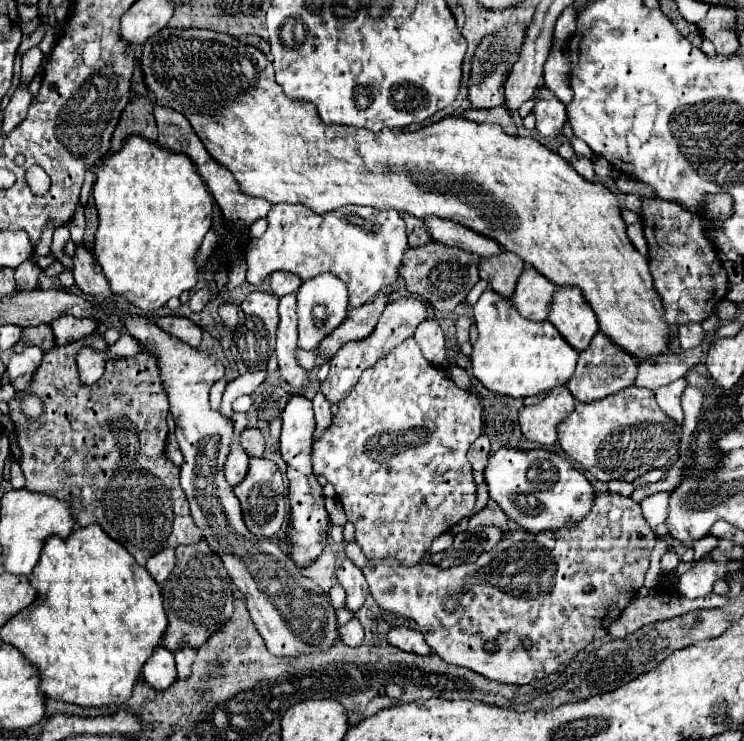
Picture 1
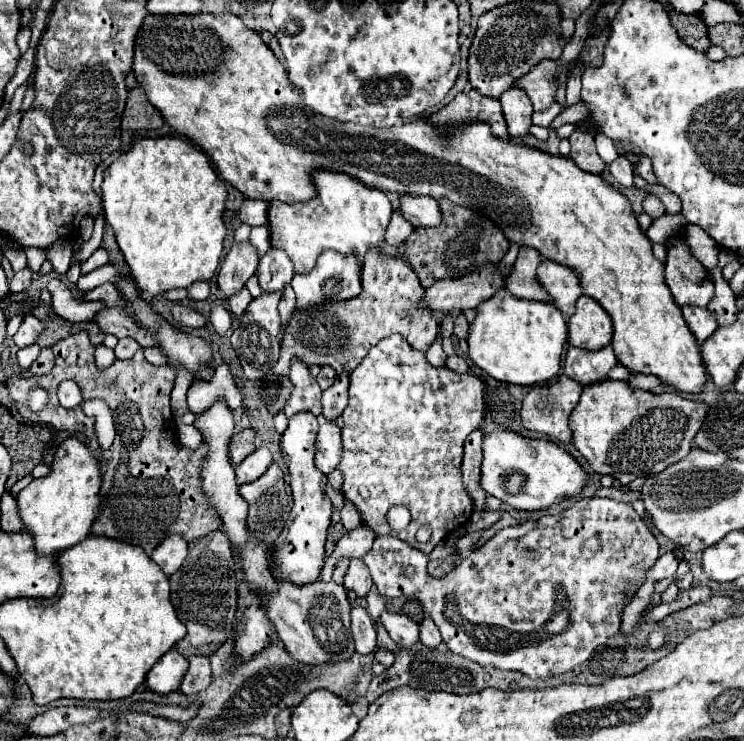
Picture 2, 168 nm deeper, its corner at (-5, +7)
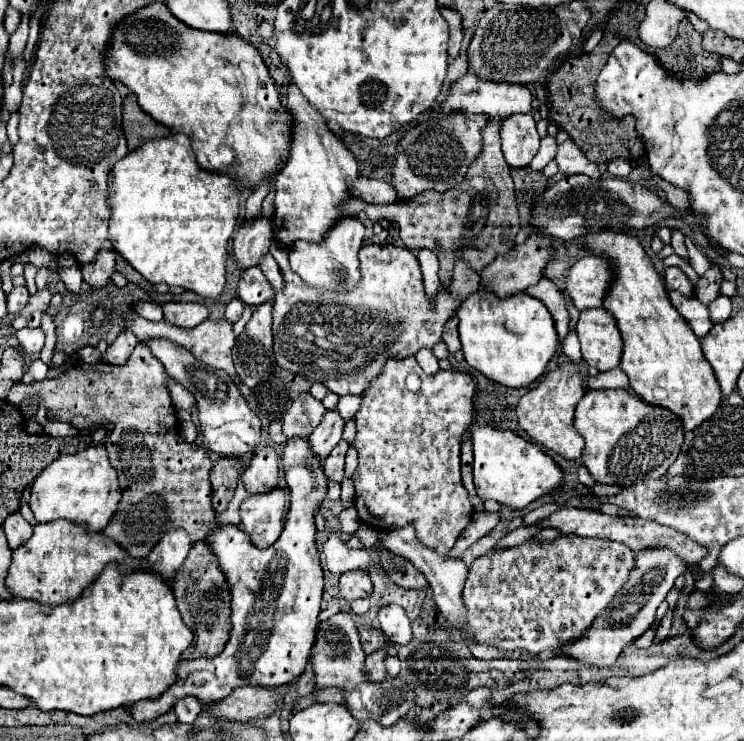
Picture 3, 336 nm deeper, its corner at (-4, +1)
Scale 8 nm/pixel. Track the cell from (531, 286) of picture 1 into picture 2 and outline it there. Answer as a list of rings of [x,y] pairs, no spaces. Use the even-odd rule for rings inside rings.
[[[542,259],[538,265],[538,283],[542,289],[546,289],[564,317],[570,317],[574,313],[576,299],[582,295],[578,273],[570,273],[568,267]]]

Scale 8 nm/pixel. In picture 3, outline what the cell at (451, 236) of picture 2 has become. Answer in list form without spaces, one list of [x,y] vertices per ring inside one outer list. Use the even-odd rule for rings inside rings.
[[[489,119],[483,131],[483,149],[477,155],[477,159],[471,163],[465,179],[461,185],[437,193],[437,191],[425,191],[417,195],[417,199],[407,199],[403,203],[393,205],[369,205],[361,199],[353,199],[349,205],[349,211],[353,215],[367,215],[371,221],[377,221],[377,217],[391,217],[401,227],[401,241],[407,249],[431,249],[441,263],[439,275],[441,283],[451,283],[451,271],[455,265],[455,253],[463,255],[469,265],[475,271],[481,271],[487,267],[497,255],[503,255],[515,247],[515,235],[519,231],[501,231],[501,227],[519,227],[509,225],[509,221],[519,221],[517,205],[515,205],[515,189],[513,179],[509,173],[509,167],[505,165],[503,153],[501,153],[501,141],[499,141],[499,127],[501,119]],[[501,231],[501,233],[499,233]],[[441,233],[457,233],[461,237],[461,245],[449,245],[449,249],[443,249],[443,237]],[[477,235],[481,235],[485,241],[477,243]]]

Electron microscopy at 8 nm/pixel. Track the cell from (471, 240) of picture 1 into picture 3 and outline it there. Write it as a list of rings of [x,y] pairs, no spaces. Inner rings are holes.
[[[361,177],[357,179],[357,183],[353,183],[353,197],[359,197],[367,203],[377,203],[377,205],[389,205],[389,203],[397,203],[397,191],[385,183],[385,181],[375,181],[369,177]]]

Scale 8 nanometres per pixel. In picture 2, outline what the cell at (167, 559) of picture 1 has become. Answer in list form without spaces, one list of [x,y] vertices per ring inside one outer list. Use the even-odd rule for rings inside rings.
[[[172,535],[168,537],[162,545],[158,545],[152,553],[152,561],[156,565],[160,565],[160,569],[166,573],[166,575],[172,575],[176,569],[180,569],[184,557],[188,555],[188,543],[178,537],[178,535]]]

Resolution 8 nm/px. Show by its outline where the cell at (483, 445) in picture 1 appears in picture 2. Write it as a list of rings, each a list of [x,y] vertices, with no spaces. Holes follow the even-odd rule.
[[[474,431],[468,435],[464,443],[464,461],[462,461],[462,473],[464,473],[464,487],[470,493],[476,511],[484,509],[484,497],[486,491],[480,489],[480,463],[482,463],[482,431]]]

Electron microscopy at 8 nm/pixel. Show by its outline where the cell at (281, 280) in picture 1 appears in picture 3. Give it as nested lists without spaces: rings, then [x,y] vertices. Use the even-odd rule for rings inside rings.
[[[249,267],[243,271],[235,295],[243,299],[245,305],[257,307],[261,303],[273,301],[273,287],[259,267]]]

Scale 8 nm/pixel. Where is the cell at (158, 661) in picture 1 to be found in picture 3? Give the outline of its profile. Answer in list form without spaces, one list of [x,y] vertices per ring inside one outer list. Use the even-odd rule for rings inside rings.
[[[305,439],[287,441],[283,471],[291,491],[291,511],[281,537],[271,547],[255,547],[249,535],[237,525],[221,525],[213,535],[205,537],[233,593],[233,629],[225,651],[213,659],[181,661],[179,679],[159,699],[129,705],[129,713],[135,721],[149,723],[171,711],[177,699],[187,695],[195,697],[201,705],[213,705],[229,697],[237,687],[279,687],[295,681],[305,671],[317,635],[317,615],[321,611],[323,593],[323,571],[315,547],[313,515],[327,497],[327,477]]]

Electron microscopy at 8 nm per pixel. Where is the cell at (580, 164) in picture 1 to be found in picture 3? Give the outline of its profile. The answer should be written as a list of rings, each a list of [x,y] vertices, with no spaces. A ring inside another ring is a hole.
[[[565,139],[559,149],[557,149],[557,155],[555,155],[555,161],[559,165],[559,171],[563,175],[577,175],[577,173],[583,173],[583,175],[589,175],[593,179],[599,179],[601,173],[599,173],[599,167],[595,163],[591,163],[583,151],[573,143],[573,139]]]

